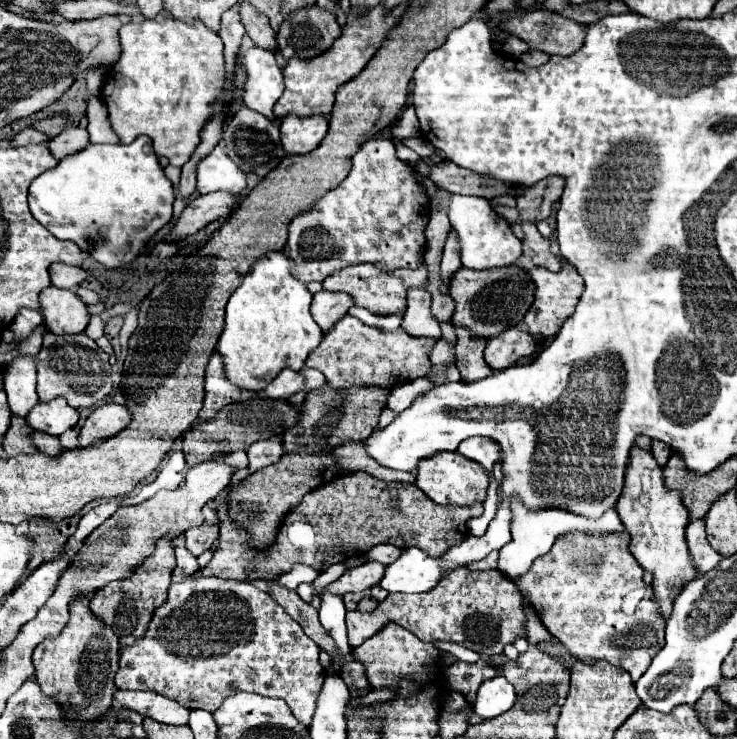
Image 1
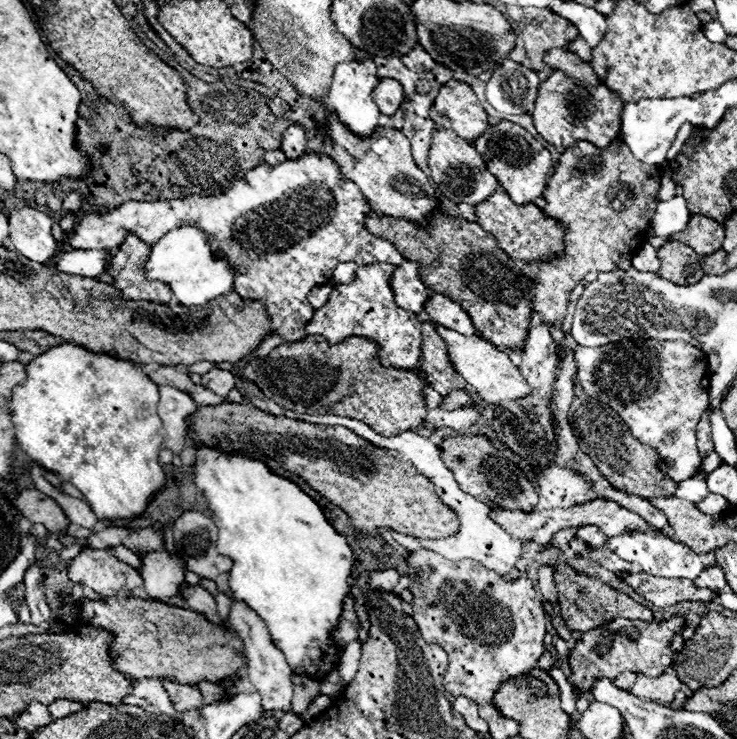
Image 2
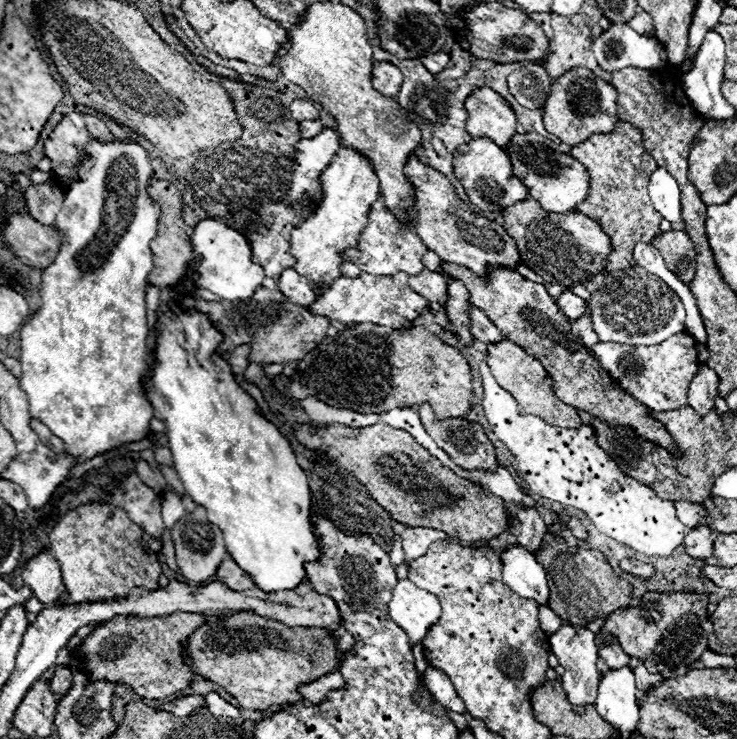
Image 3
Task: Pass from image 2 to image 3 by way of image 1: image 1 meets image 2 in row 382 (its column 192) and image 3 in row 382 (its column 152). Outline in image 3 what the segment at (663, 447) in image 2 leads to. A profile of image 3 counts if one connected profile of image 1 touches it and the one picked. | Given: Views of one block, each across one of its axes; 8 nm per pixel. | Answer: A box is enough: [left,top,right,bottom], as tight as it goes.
[594,332,698,412]

